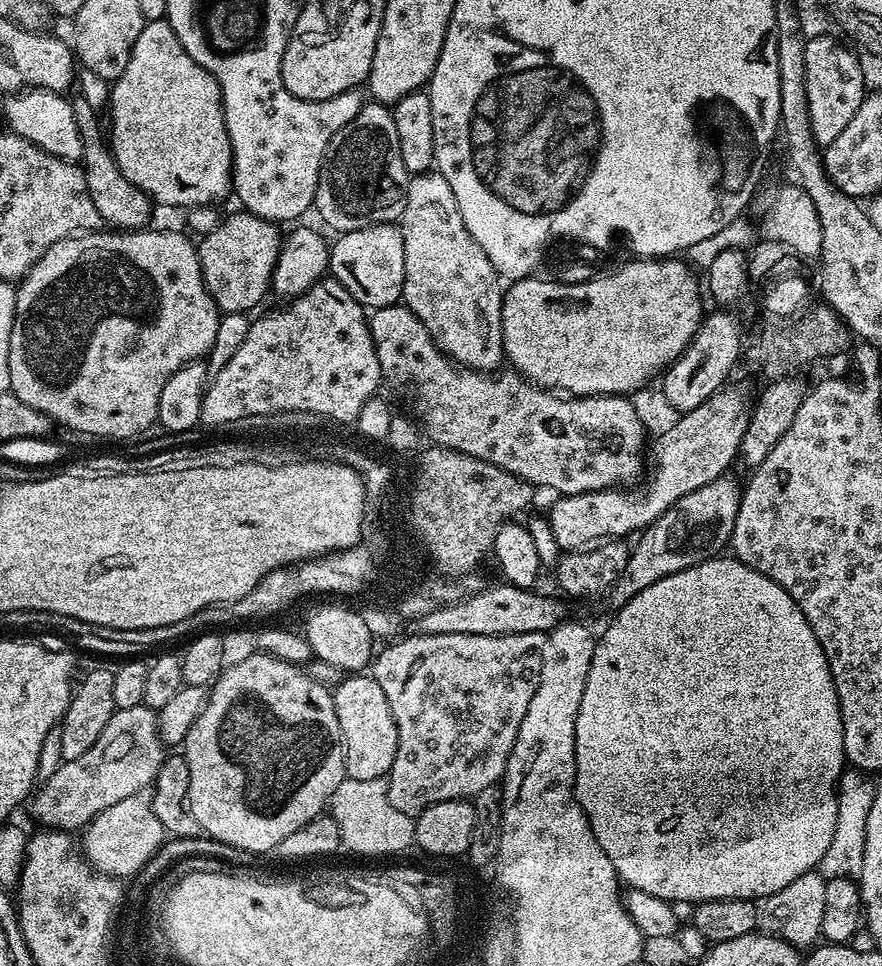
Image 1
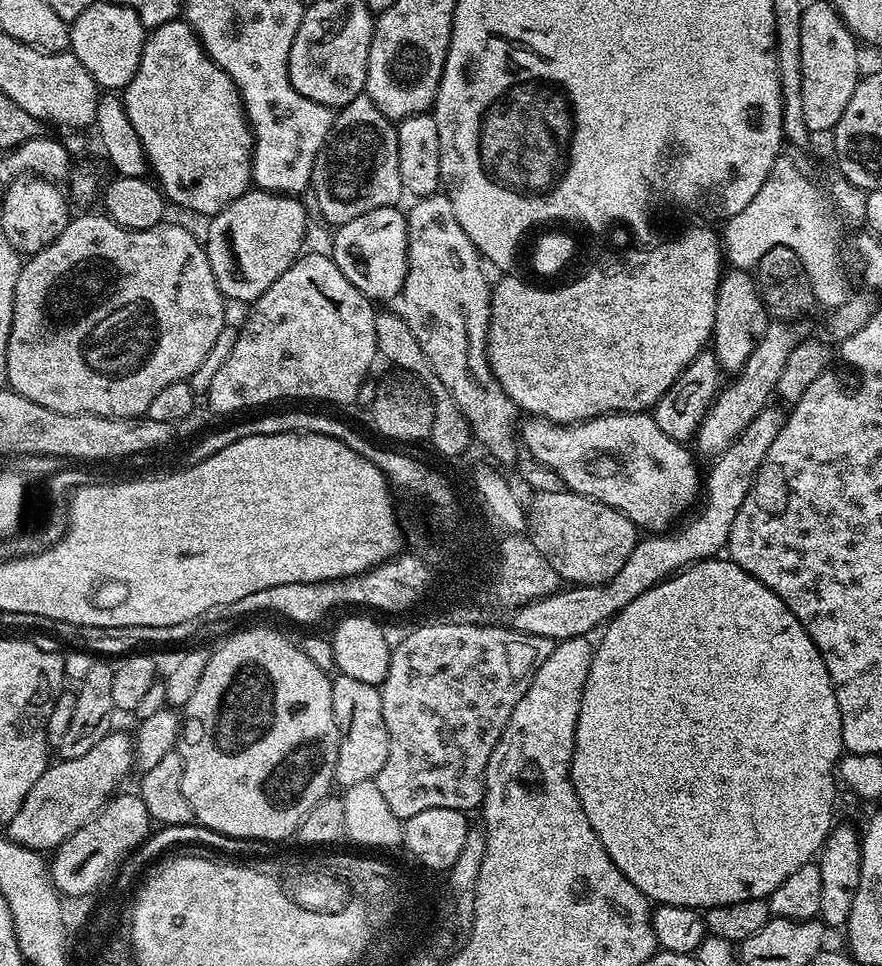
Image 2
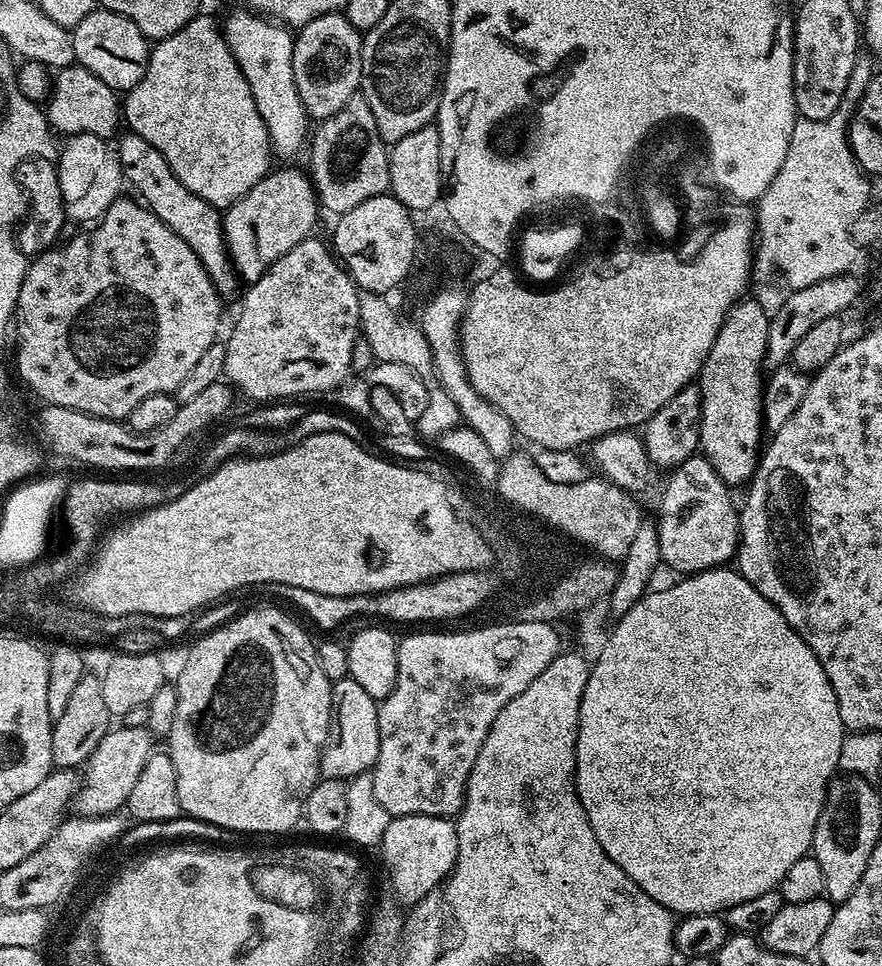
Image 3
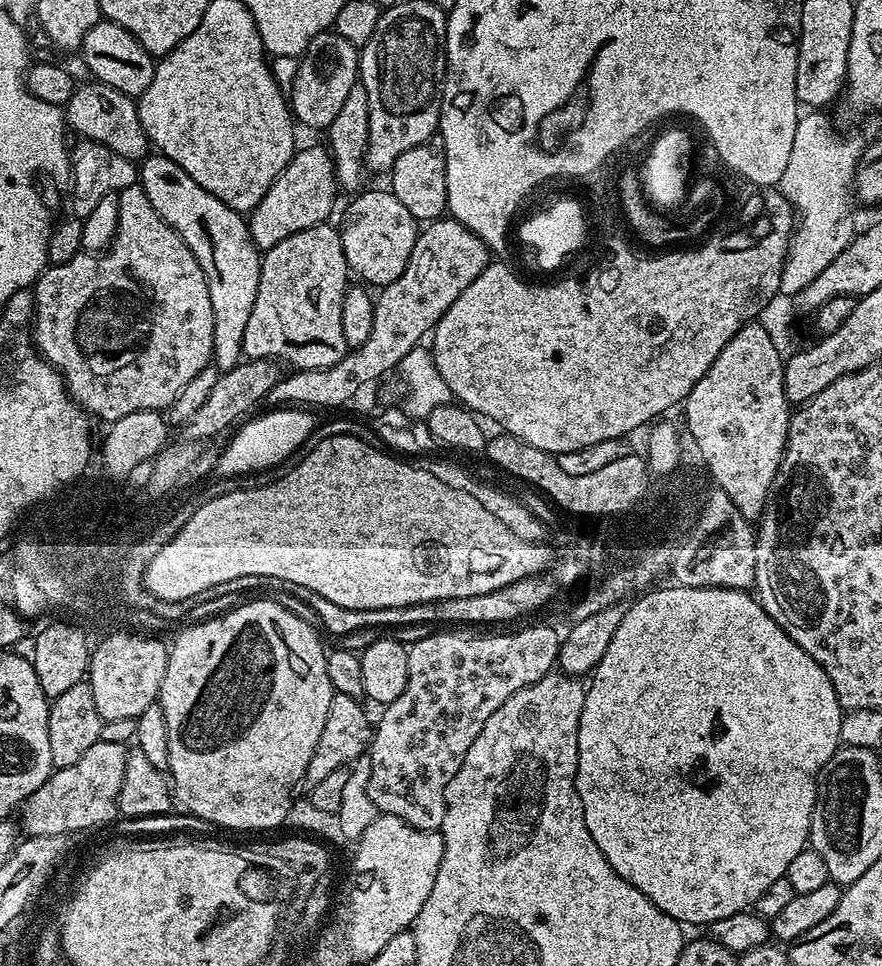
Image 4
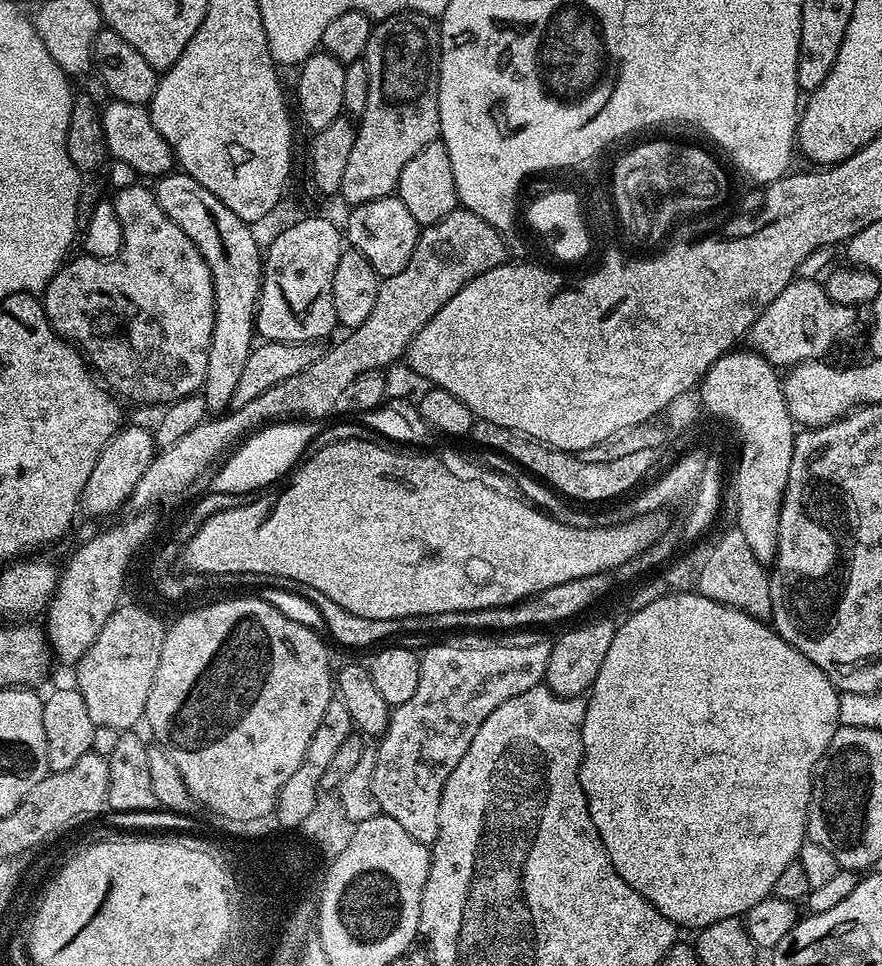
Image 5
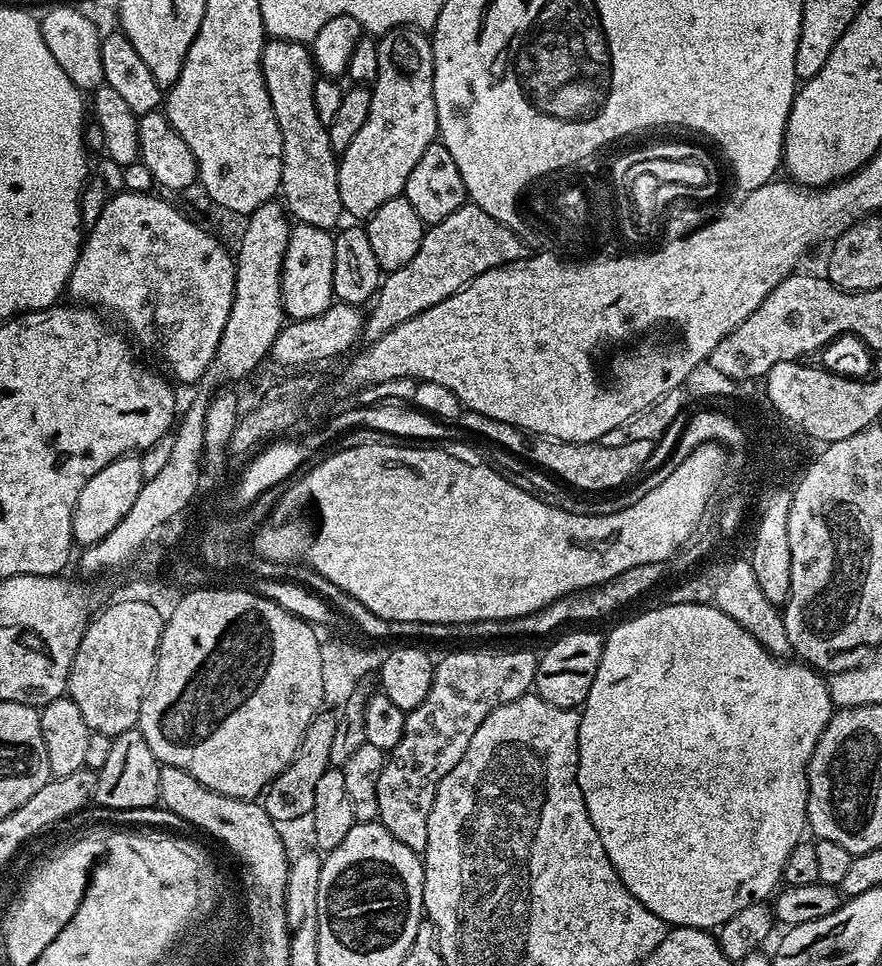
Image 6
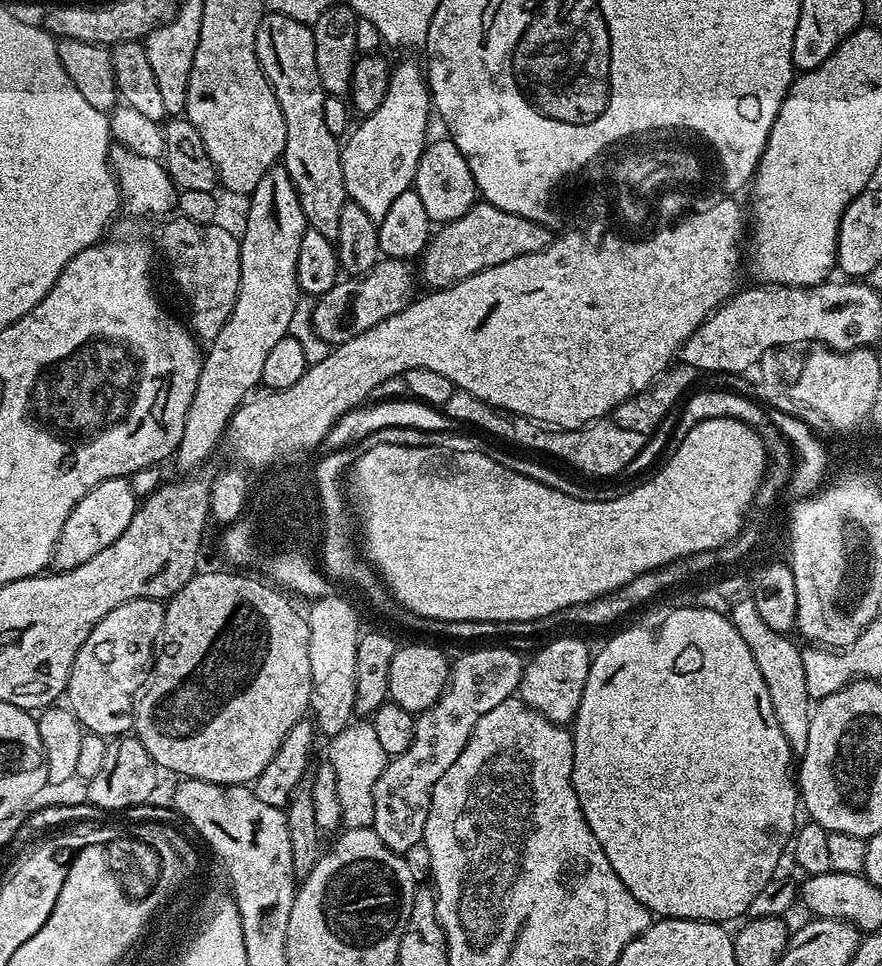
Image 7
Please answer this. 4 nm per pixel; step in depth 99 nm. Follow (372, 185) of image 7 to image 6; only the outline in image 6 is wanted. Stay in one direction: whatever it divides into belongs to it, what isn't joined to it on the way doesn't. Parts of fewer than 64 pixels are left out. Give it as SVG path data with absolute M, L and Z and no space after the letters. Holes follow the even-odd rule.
M393 28L391 32L379 37L378 74L370 85L372 98L370 114L366 118L366 126L354 134L354 142L339 153L337 166L338 187L344 212L348 216L367 218L386 202L401 195L406 186L406 178L422 154L437 139L438 114L434 106L434 54L431 39L423 31L414 28Z

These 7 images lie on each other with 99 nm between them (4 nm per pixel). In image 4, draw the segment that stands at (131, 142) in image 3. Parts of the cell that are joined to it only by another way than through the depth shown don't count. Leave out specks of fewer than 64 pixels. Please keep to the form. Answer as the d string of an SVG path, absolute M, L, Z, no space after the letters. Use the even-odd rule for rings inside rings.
M149 154L139 161L138 169L138 183L146 198L150 198L150 206L186 242L198 266L202 266L210 290L210 306L214 309L212 364L221 372L229 372L244 356L246 322L250 322L250 310L254 310L254 298L258 298L261 249L252 241L247 219L214 198L214 194L202 190L178 162Z

